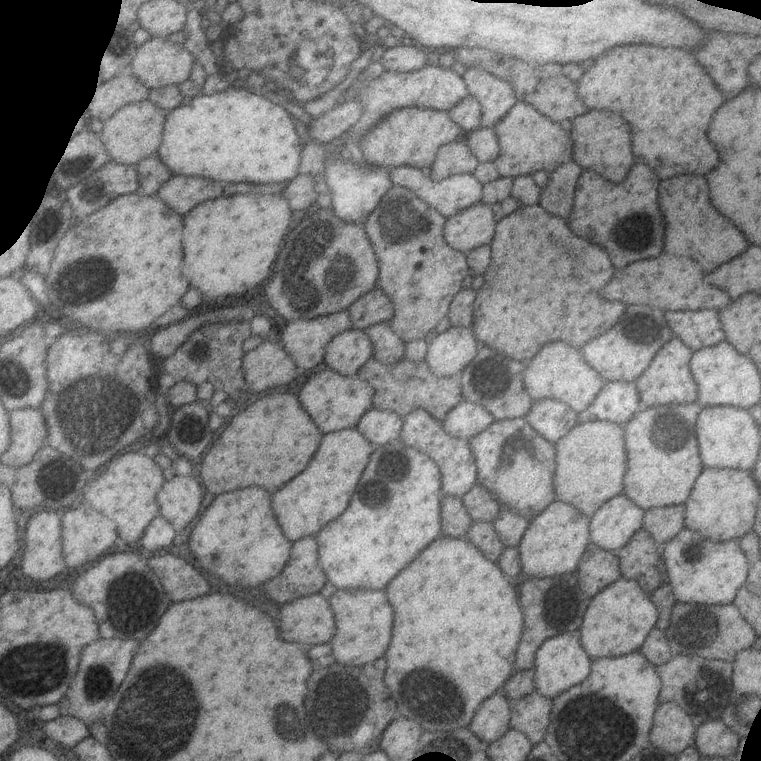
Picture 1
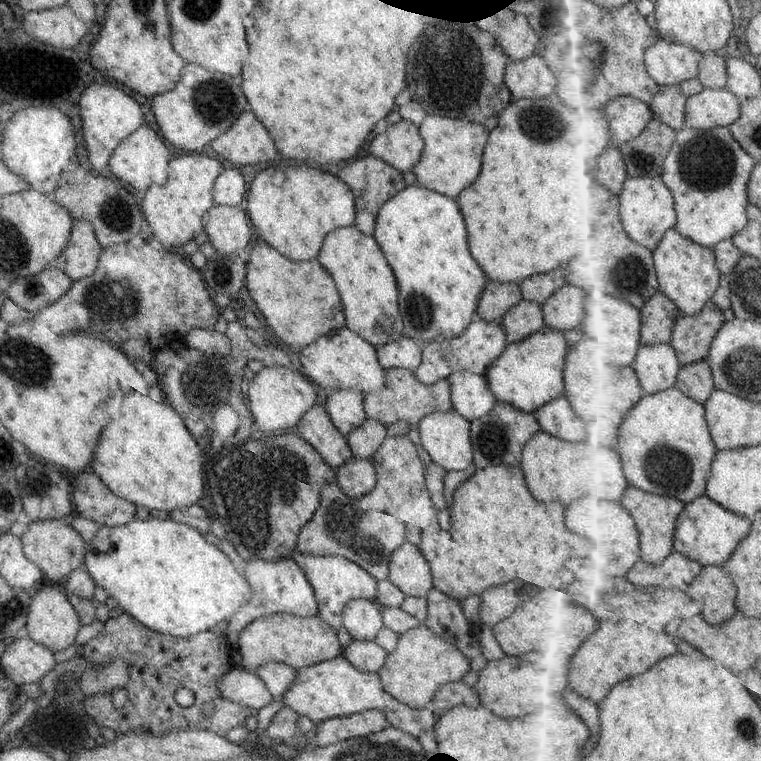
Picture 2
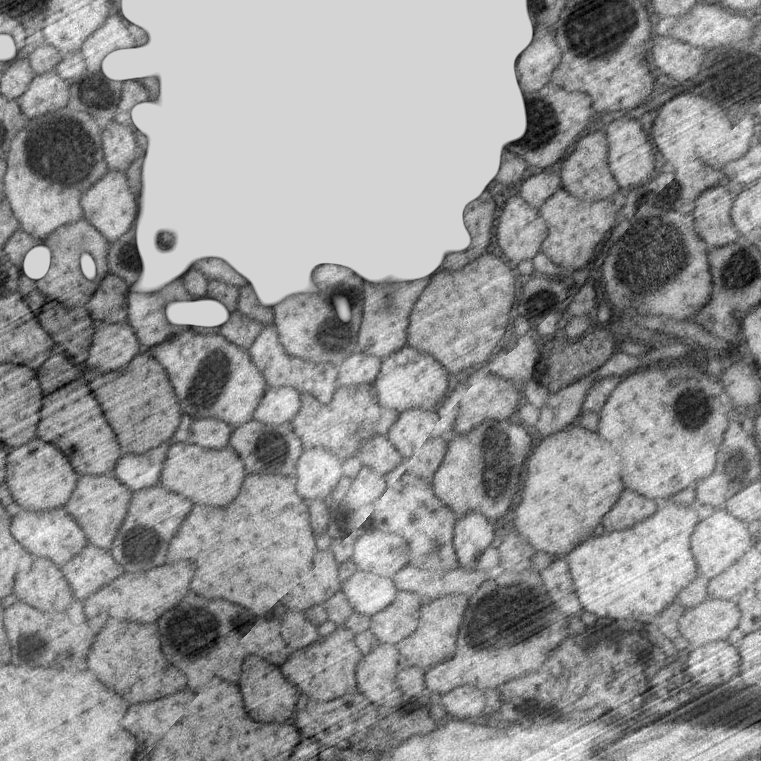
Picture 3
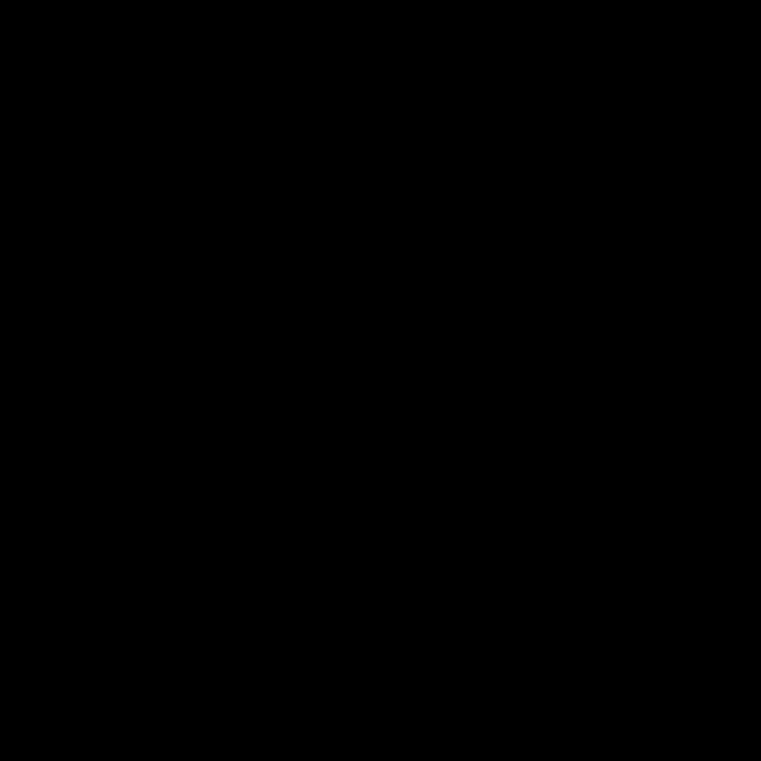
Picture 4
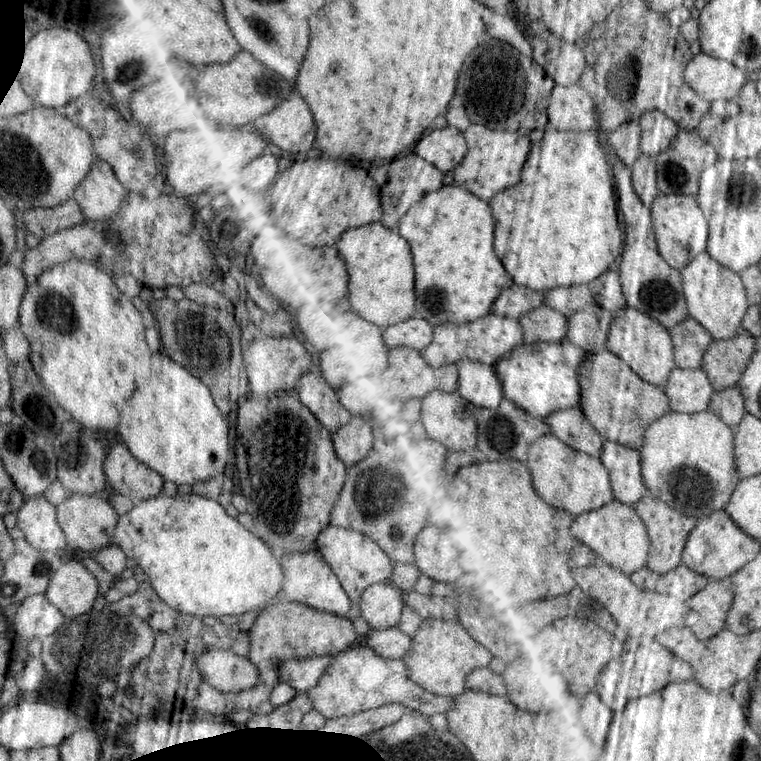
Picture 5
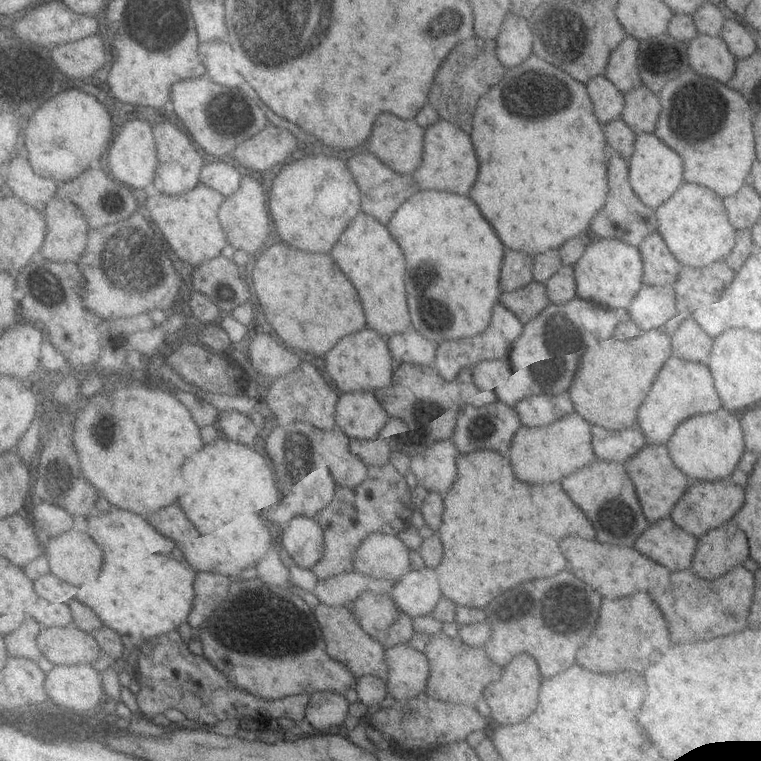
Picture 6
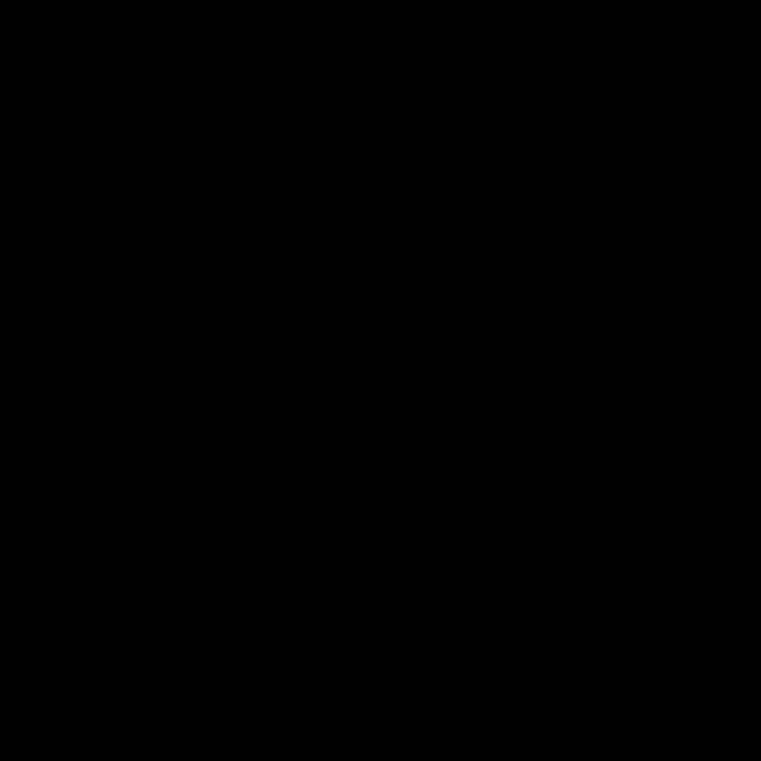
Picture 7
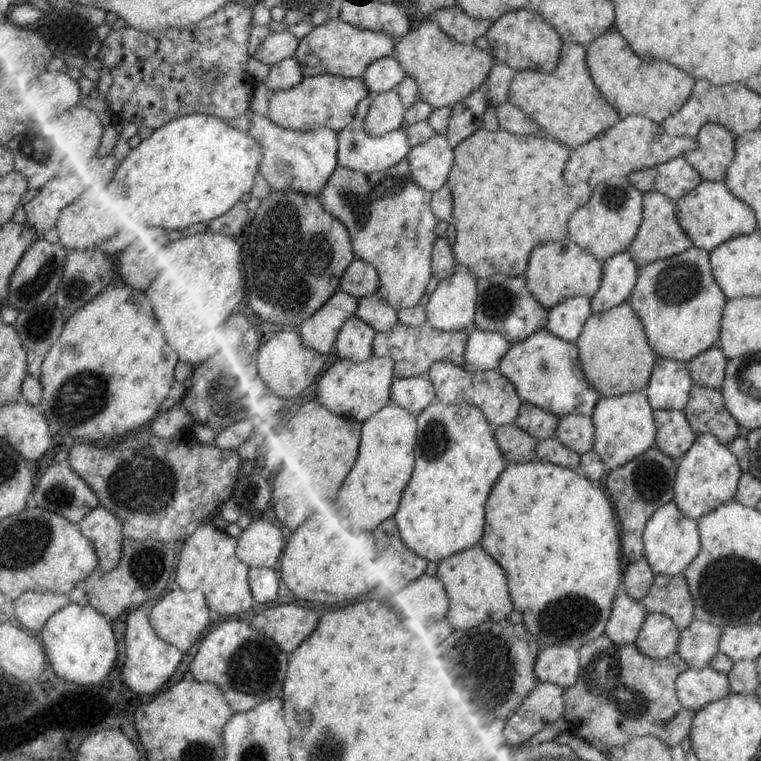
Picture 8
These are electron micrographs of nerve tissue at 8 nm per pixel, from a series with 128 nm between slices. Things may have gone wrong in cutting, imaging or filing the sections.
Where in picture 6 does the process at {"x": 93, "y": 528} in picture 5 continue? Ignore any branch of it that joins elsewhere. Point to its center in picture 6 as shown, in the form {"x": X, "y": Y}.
{"x": 74, "y": 557}

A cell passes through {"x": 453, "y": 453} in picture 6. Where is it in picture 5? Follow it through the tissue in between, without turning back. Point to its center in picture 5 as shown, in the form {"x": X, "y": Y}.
{"x": 451, "y": 419}

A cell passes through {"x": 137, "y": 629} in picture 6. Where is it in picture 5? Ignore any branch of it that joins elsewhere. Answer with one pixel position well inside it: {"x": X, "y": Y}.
{"x": 201, "y": 563}

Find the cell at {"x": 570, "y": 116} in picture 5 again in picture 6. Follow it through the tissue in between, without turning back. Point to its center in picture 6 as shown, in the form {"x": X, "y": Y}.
{"x": 514, "y": 45}

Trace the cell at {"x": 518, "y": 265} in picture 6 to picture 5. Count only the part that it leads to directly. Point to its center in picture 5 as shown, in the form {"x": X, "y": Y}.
{"x": 517, "y": 299}

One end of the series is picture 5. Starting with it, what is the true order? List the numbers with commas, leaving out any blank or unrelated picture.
5, 2, 8, 1, 3, 6

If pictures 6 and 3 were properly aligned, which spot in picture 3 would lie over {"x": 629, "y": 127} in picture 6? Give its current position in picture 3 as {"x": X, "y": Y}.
{"x": 128, "y": 162}

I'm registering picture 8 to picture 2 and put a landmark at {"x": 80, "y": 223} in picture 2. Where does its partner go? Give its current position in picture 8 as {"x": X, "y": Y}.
{"x": 110, "y": 558}

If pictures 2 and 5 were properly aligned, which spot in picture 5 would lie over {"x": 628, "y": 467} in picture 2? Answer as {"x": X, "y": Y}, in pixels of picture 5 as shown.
{"x": 654, "y": 478}

